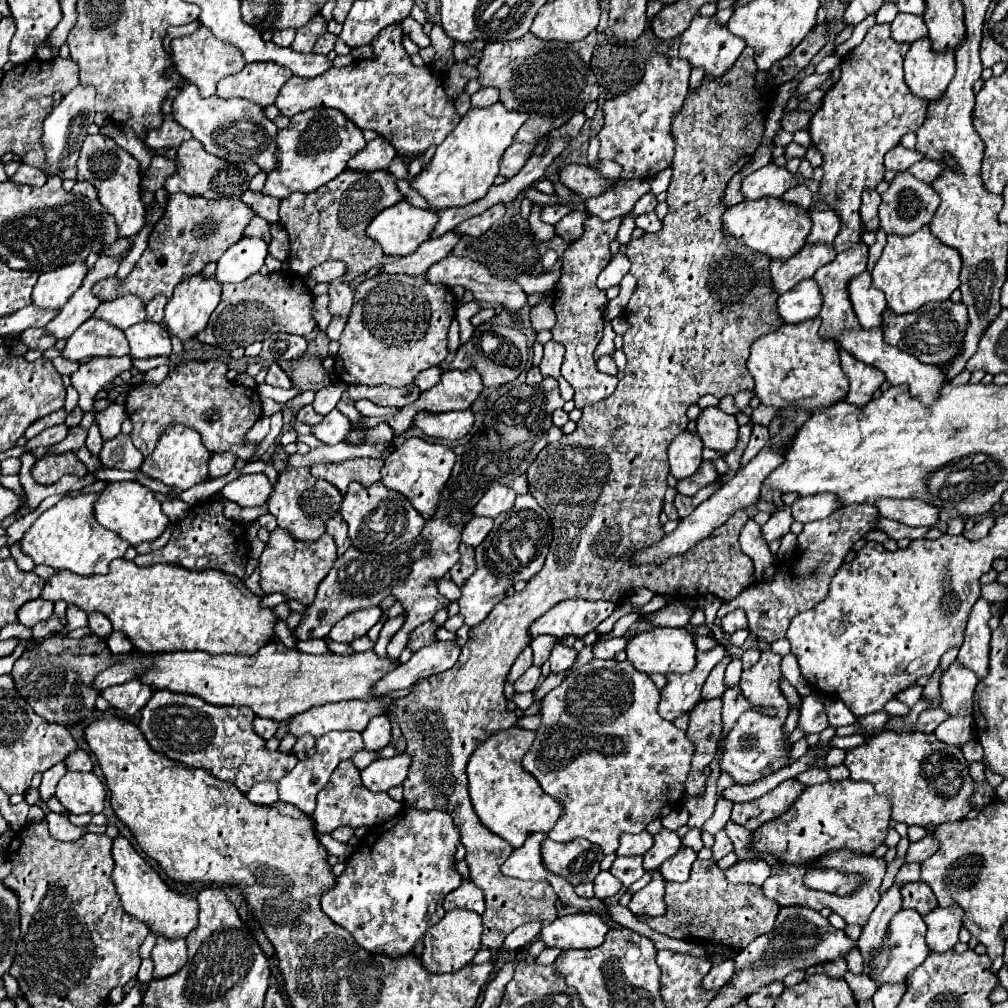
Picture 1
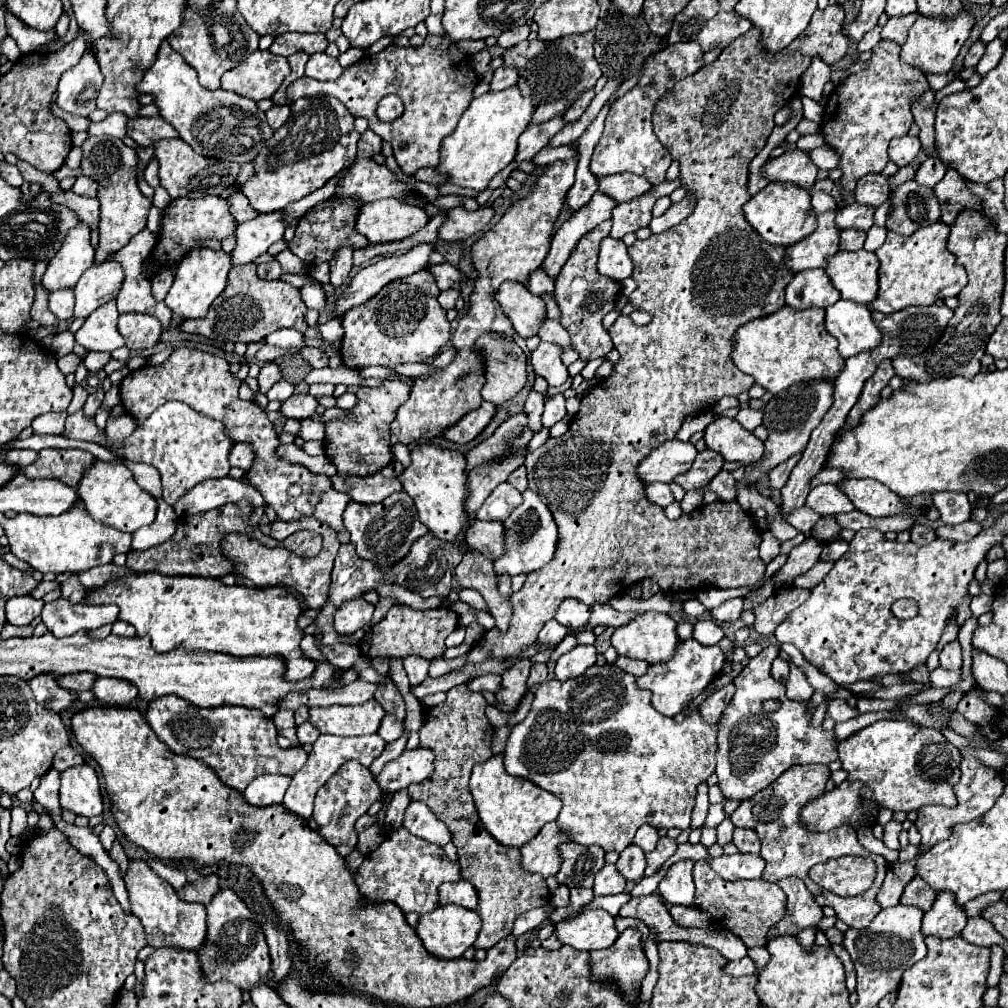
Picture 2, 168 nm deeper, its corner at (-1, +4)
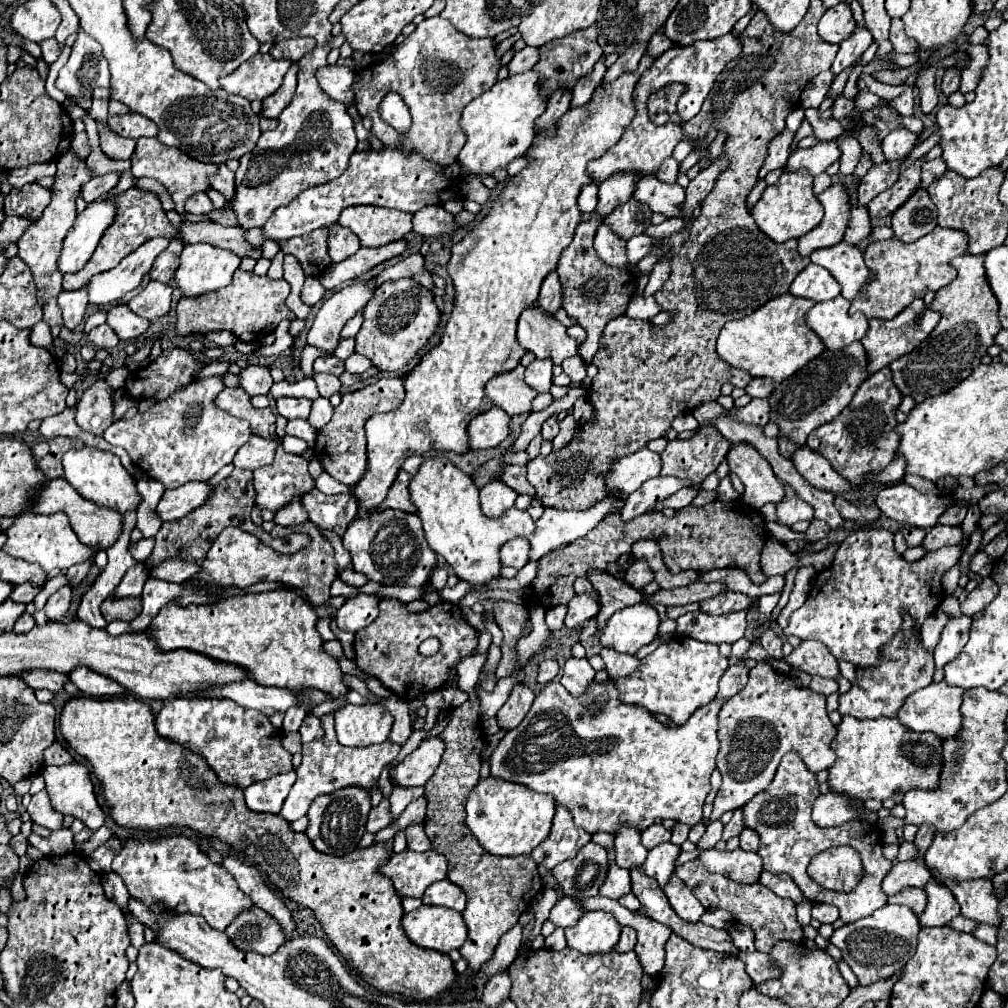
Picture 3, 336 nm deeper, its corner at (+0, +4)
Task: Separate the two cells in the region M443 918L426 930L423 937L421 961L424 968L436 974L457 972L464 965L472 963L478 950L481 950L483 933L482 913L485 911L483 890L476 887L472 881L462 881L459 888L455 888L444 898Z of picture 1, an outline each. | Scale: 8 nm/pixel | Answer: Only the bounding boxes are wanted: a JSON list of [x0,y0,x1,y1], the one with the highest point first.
[[443,881,485,915],[421,909,483,974]]

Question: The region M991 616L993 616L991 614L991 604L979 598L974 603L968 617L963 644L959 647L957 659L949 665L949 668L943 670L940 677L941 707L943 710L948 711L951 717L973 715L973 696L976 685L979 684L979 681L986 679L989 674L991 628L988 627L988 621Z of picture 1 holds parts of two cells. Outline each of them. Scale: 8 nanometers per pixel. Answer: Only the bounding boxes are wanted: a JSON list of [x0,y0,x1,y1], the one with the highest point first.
[[957,598,991,681],[939,659,979,717]]

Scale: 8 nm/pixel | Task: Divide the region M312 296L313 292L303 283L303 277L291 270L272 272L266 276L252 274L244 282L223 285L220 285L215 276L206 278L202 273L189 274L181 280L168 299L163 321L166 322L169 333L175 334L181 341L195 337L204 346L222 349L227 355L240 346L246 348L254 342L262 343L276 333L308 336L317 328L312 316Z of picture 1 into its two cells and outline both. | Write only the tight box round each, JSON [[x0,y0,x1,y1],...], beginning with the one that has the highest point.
[[195,270,317,355],[163,273,223,341]]

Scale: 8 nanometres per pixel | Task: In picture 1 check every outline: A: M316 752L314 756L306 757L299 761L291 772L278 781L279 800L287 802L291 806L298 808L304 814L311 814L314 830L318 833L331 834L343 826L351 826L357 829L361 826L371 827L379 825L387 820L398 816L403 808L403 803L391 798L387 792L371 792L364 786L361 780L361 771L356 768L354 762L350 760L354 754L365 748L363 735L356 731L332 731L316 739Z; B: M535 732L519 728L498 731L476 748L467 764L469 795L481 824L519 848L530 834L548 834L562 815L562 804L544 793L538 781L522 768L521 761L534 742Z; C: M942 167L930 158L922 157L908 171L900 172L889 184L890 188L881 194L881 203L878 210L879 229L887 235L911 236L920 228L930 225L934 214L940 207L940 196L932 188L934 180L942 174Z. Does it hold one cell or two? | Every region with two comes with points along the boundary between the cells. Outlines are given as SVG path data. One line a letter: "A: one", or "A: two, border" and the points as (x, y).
A: two, border (349, 759), (343, 759), (336, 766), (329, 779), (317, 792), (311, 814)
B: one
C: two, border (908, 171), (920, 179), (931, 185)

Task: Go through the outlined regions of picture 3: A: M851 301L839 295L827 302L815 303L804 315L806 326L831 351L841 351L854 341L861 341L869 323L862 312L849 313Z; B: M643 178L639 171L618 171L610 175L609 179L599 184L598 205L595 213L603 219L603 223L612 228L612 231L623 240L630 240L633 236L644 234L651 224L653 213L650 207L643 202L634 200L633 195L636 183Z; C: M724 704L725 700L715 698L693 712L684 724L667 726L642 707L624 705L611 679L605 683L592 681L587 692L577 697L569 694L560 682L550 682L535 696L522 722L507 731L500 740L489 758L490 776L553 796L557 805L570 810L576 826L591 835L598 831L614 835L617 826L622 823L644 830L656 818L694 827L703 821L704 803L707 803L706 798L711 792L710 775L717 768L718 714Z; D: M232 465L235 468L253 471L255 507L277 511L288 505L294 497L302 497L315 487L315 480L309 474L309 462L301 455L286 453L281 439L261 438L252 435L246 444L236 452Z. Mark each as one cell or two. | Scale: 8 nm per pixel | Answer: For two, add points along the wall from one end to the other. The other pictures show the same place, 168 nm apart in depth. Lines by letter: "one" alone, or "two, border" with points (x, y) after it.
A: one
B: two, border (632, 198), (620, 203), (602, 218)
C: one
D: two, border (280, 444), (275, 450), (274, 459), (271, 463), (252, 470)

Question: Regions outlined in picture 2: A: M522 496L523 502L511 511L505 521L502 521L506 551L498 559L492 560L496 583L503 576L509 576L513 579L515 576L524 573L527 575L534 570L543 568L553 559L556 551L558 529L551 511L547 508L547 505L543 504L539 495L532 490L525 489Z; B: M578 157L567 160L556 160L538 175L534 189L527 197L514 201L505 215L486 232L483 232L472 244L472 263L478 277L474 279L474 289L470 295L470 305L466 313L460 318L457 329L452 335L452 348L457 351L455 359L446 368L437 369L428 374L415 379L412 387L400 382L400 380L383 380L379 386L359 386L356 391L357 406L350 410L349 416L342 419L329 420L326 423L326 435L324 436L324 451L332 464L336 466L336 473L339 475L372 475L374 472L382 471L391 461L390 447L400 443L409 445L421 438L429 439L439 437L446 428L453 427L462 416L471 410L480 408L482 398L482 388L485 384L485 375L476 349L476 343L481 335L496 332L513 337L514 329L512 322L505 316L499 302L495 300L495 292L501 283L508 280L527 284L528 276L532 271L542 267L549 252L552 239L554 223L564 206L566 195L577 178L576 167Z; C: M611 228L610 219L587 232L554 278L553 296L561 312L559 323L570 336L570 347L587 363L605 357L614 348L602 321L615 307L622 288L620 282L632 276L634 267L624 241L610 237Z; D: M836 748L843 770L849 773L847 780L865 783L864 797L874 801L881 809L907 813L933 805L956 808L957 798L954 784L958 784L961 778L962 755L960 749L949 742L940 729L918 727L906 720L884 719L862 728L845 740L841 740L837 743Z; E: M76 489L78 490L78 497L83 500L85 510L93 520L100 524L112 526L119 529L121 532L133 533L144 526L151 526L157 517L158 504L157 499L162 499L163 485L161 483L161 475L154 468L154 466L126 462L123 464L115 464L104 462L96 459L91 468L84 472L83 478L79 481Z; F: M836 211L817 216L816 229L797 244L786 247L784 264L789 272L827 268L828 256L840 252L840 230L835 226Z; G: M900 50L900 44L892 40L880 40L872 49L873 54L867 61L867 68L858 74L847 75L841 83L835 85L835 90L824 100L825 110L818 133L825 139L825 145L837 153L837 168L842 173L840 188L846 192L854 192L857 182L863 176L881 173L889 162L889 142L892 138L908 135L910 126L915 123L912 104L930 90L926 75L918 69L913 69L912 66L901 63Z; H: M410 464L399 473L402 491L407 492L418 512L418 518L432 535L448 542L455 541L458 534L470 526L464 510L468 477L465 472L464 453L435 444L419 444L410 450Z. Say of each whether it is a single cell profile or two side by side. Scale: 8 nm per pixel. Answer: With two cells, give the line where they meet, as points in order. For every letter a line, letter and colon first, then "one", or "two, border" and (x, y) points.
A: one
B: two, border (411, 387), (407, 398), (395, 411), (394, 418), (390, 422), (389, 440), (391, 445)
C: two, border (609, 237), (607, 236), (599, 244), (596, 268), (601, 274), (619, 282)
D: one
E: two, border (125, 465), (132, 472), (134, 479), (156, 499)
F: one
G: one
H: one

